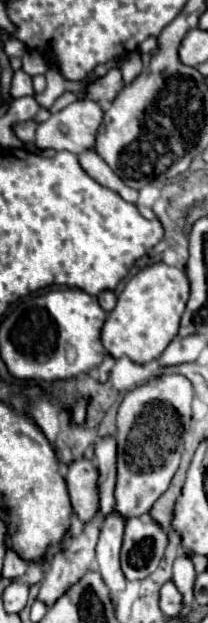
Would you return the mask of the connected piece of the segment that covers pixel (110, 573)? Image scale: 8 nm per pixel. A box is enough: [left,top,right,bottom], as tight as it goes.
[96,512,126,606]

